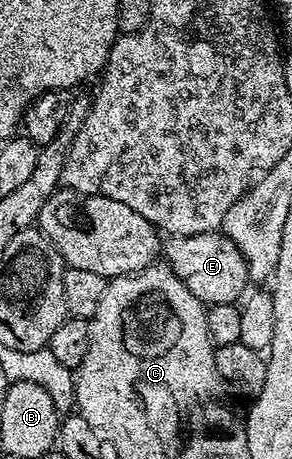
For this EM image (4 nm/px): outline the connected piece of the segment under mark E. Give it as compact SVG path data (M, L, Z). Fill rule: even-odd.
M221 231L190 236L167 237L162 254L169 267L196 298L206 306L236 304L250 284L248 267L241 251Z

